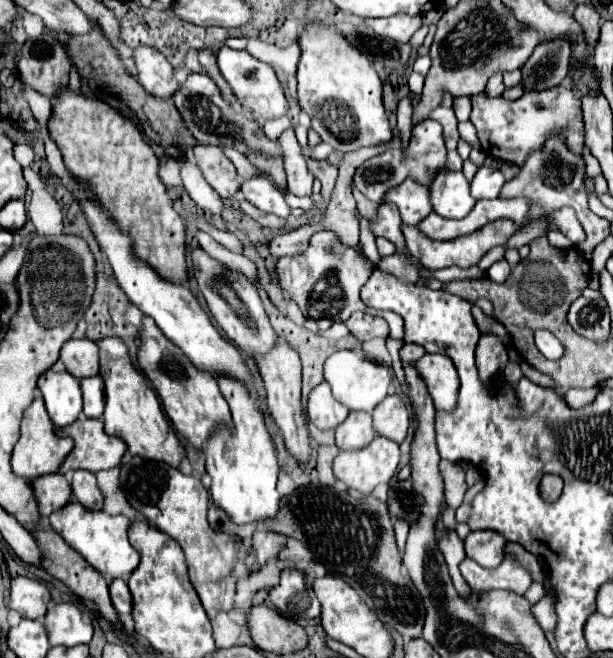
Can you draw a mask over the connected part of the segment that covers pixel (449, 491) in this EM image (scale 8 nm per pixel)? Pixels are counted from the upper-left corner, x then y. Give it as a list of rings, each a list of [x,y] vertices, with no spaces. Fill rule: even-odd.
[[[440,460],[440,474],[444,478],[444,500],[450,508],[458,508],[462,504],[466,482],[464,482],[464,470],[450,460]]]

